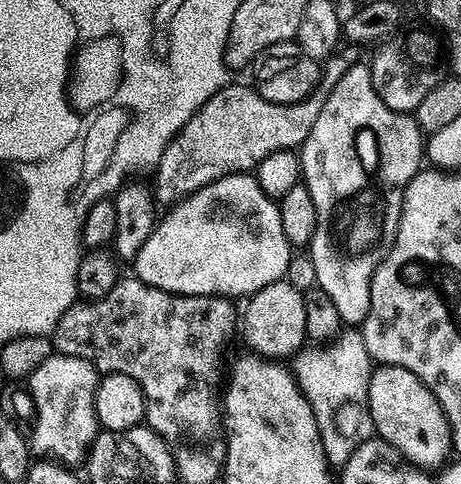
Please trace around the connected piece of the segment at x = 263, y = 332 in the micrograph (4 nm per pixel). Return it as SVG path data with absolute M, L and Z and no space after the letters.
M286 279L273 282L246 301L247 309L241 312L241 336L247 339L252 353L263 358L294 357L307 340L305 330L305 302L303 292L287 284Z

